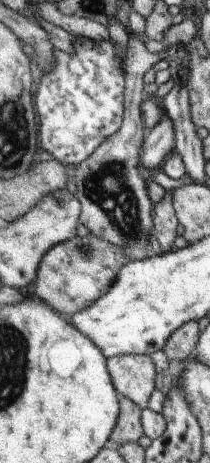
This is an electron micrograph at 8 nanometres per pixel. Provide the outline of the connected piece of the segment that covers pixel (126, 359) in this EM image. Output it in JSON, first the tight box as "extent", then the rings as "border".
{"extent":[108,354,157,408],"border":[[[125,354],[108,358],[108,367],[117,392],[133,400],[139,408],[148,408],[149,398],[157,388],[153,358],[143,354]]]}

